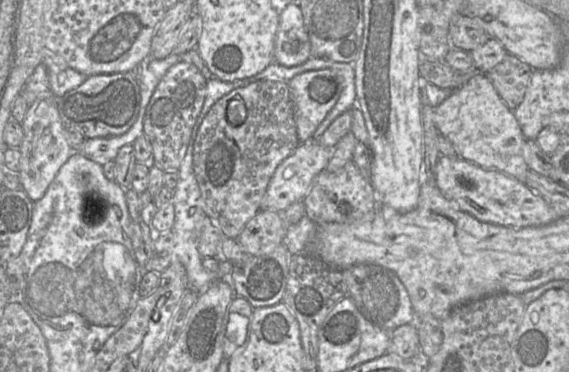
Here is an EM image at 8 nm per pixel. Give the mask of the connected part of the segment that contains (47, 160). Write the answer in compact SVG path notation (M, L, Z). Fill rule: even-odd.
M51 90L46 92L46 94L41 94L29 105L22 122L23 140L19 146L20 163L18 176L21 188L33 202L45 195L48 186L61 166L74 152L65 138L64 124L57 108L57 99L58 97L54 96Z

